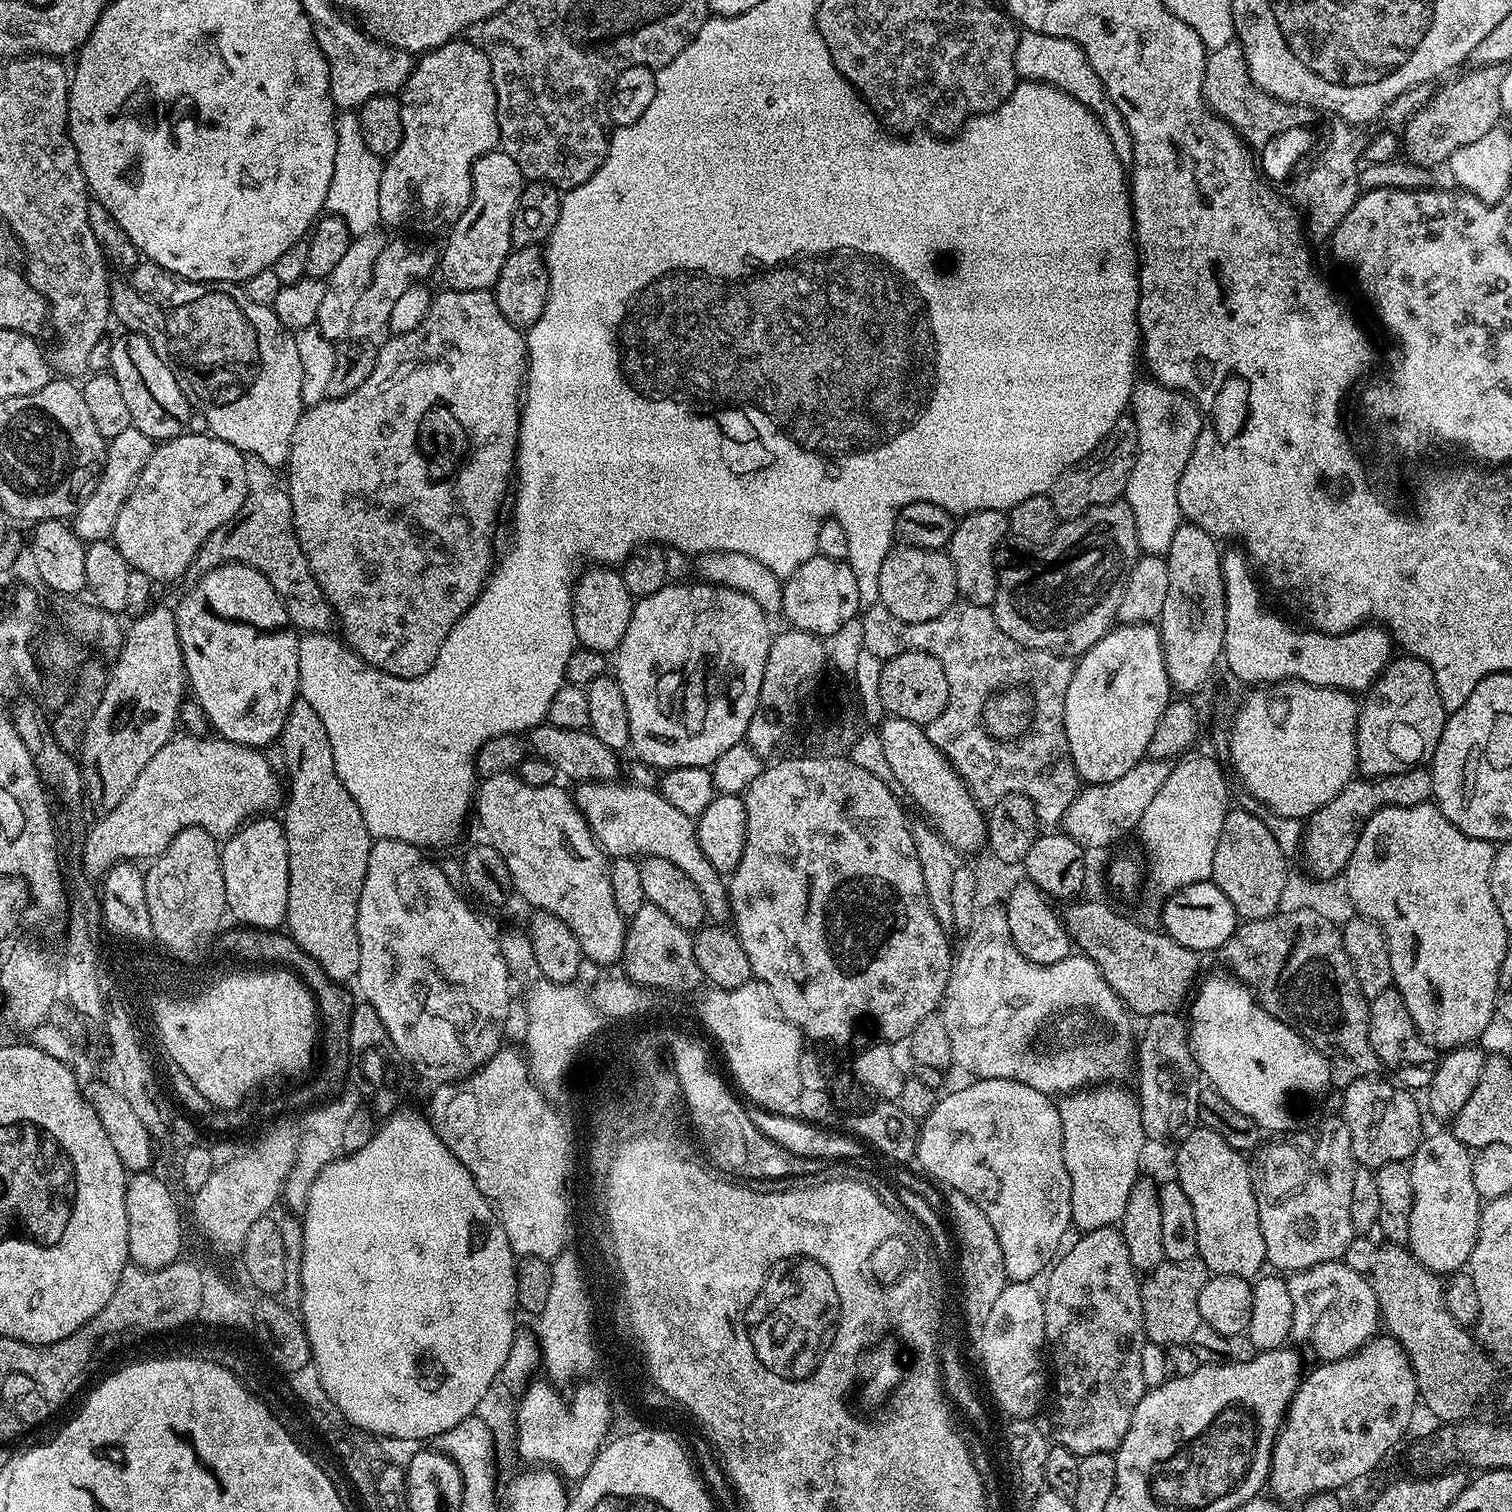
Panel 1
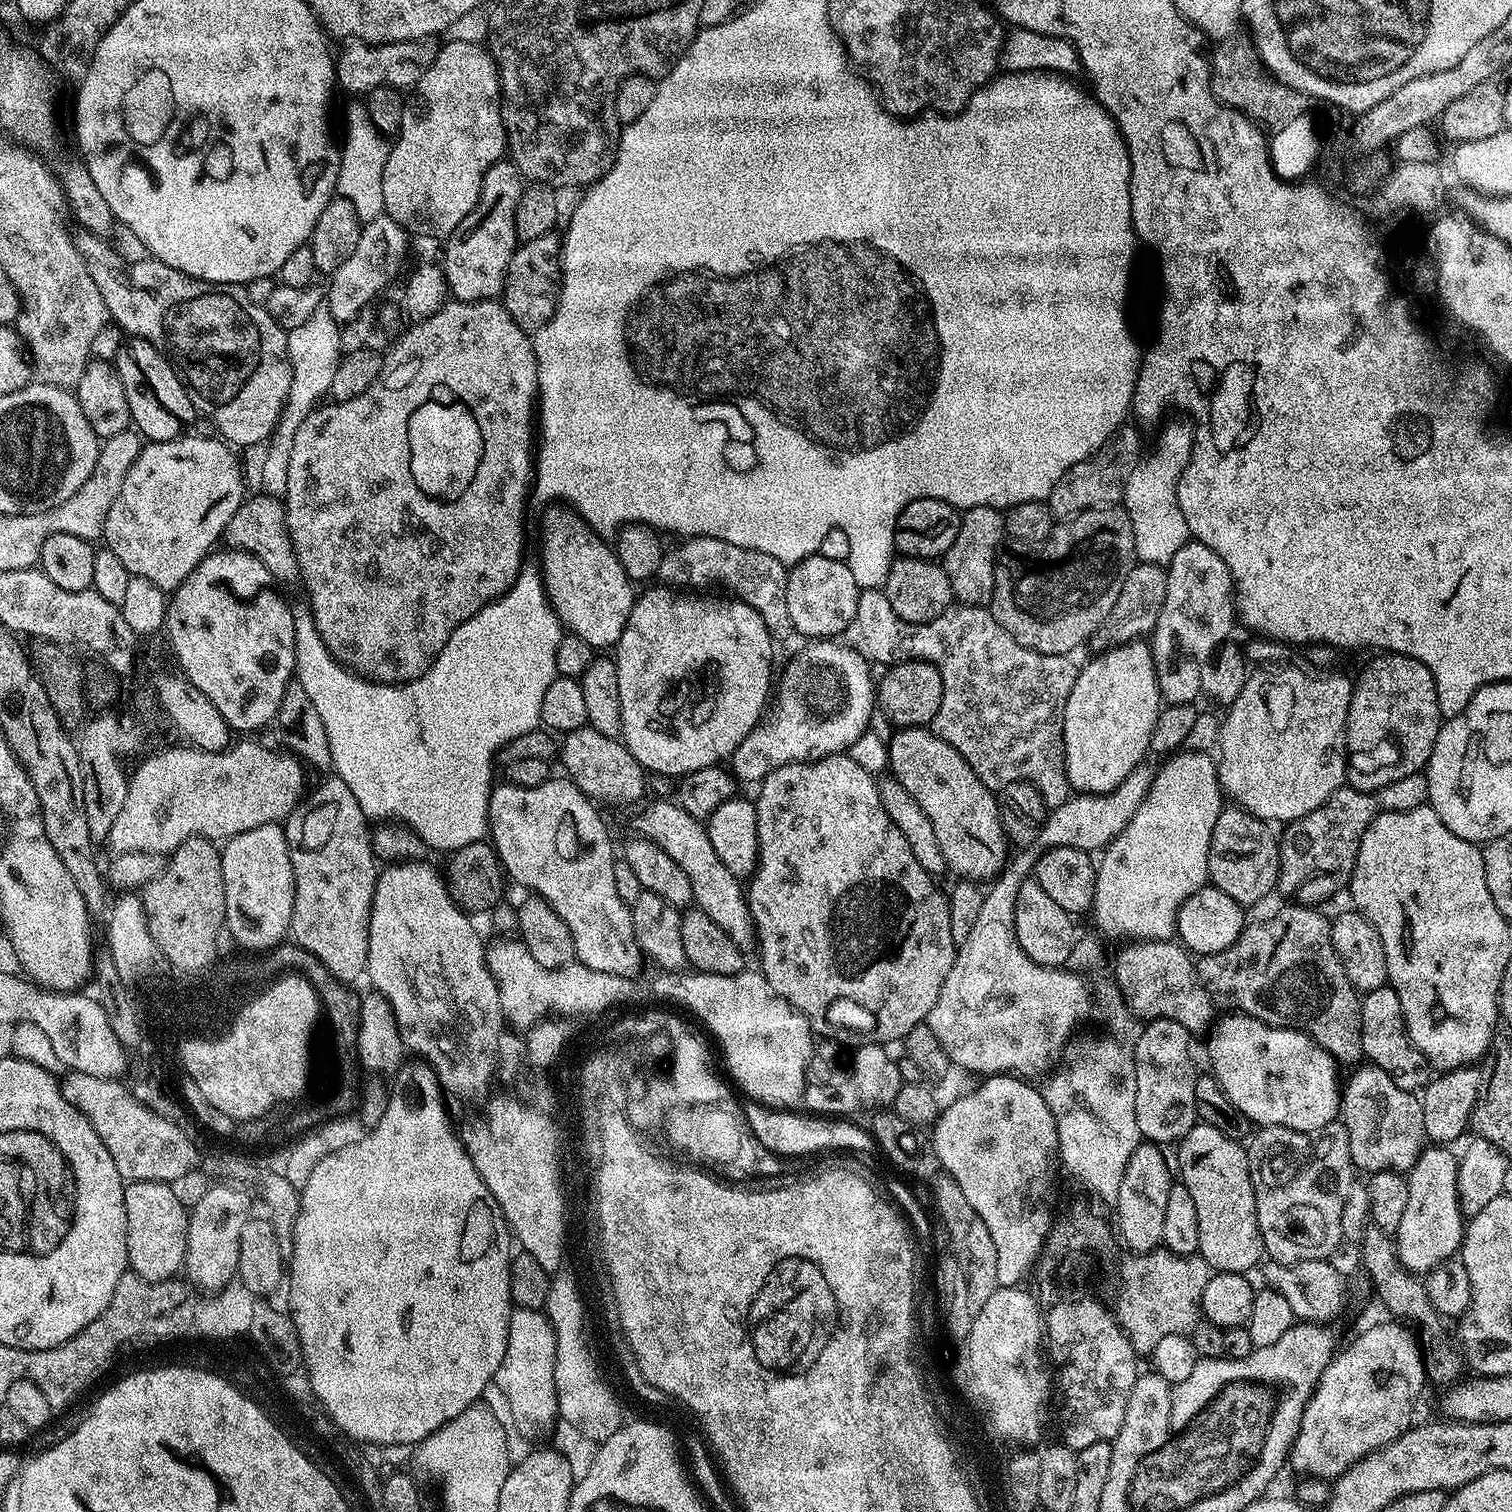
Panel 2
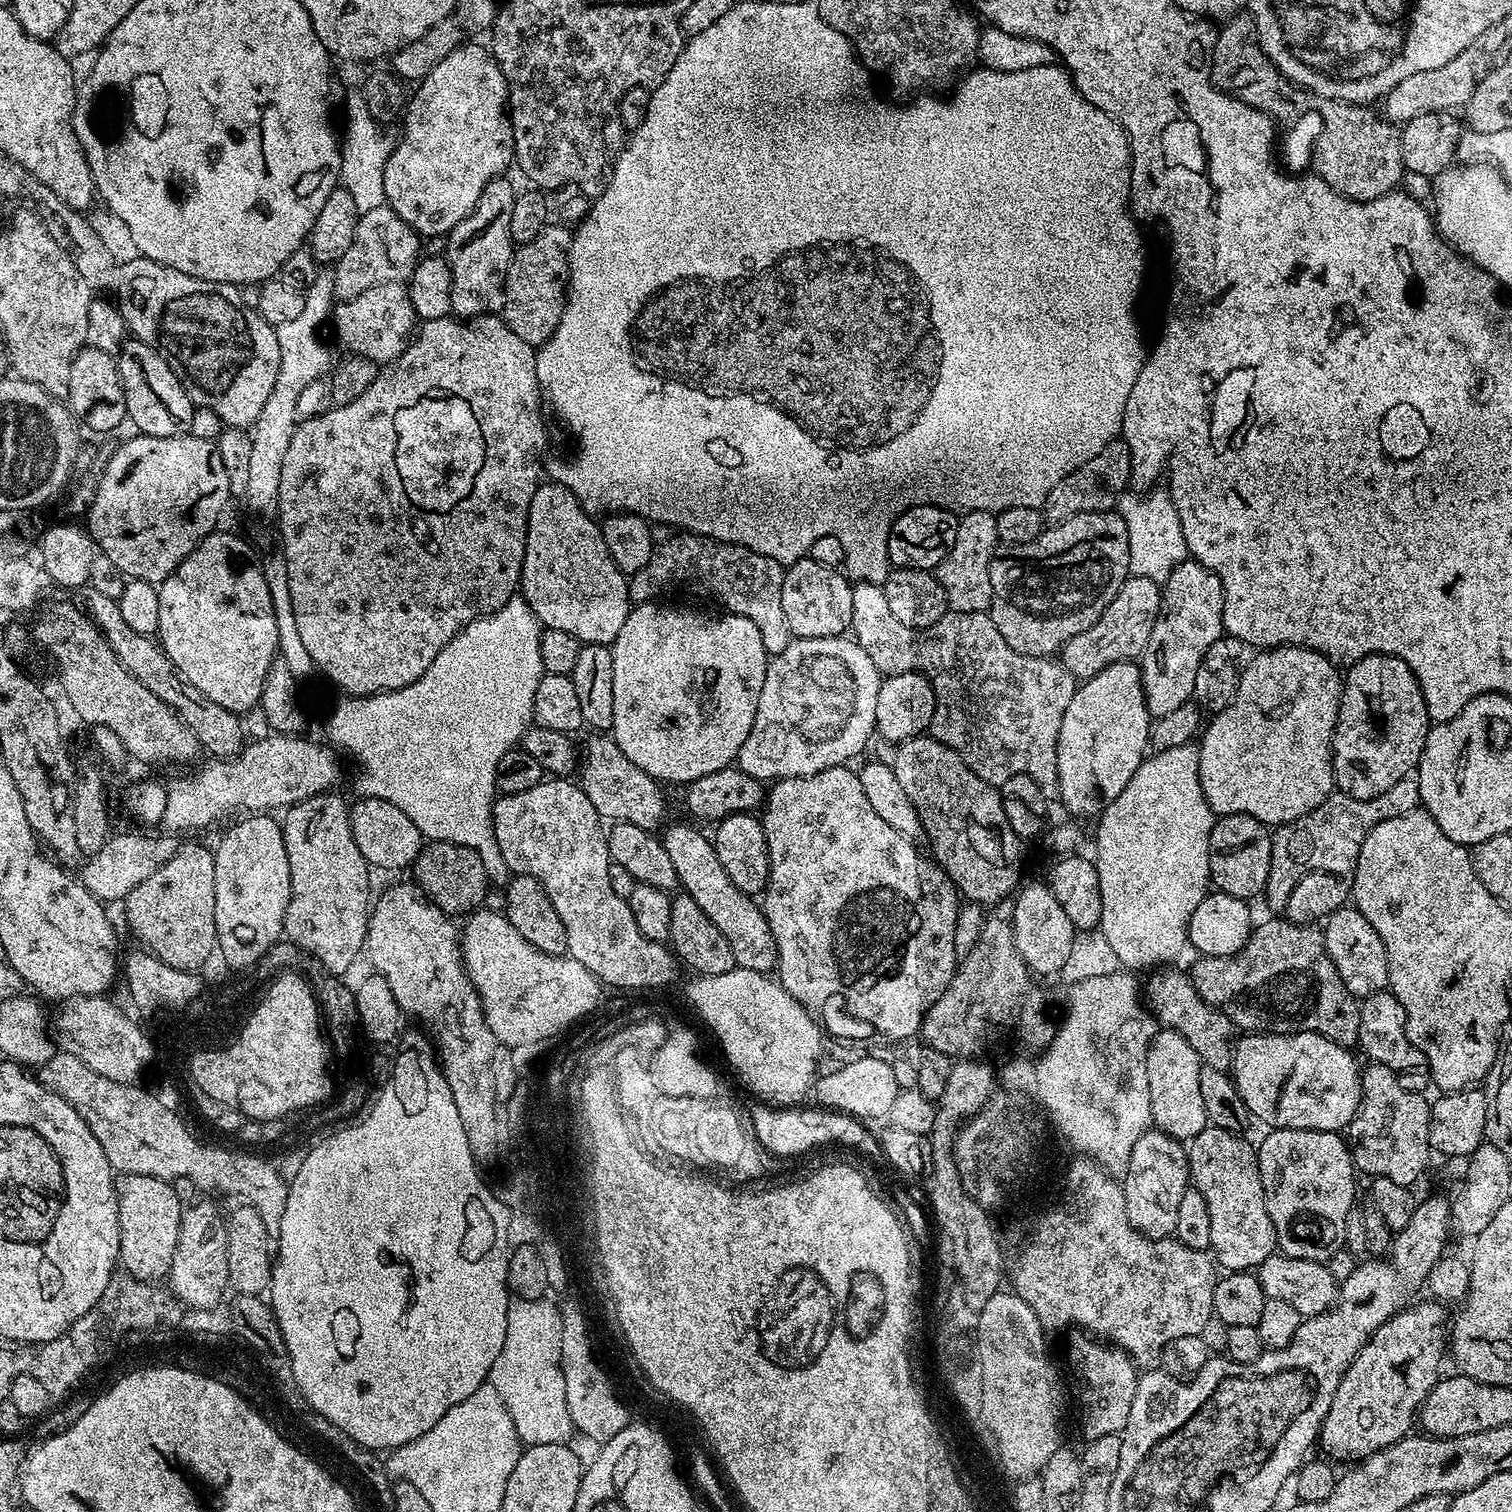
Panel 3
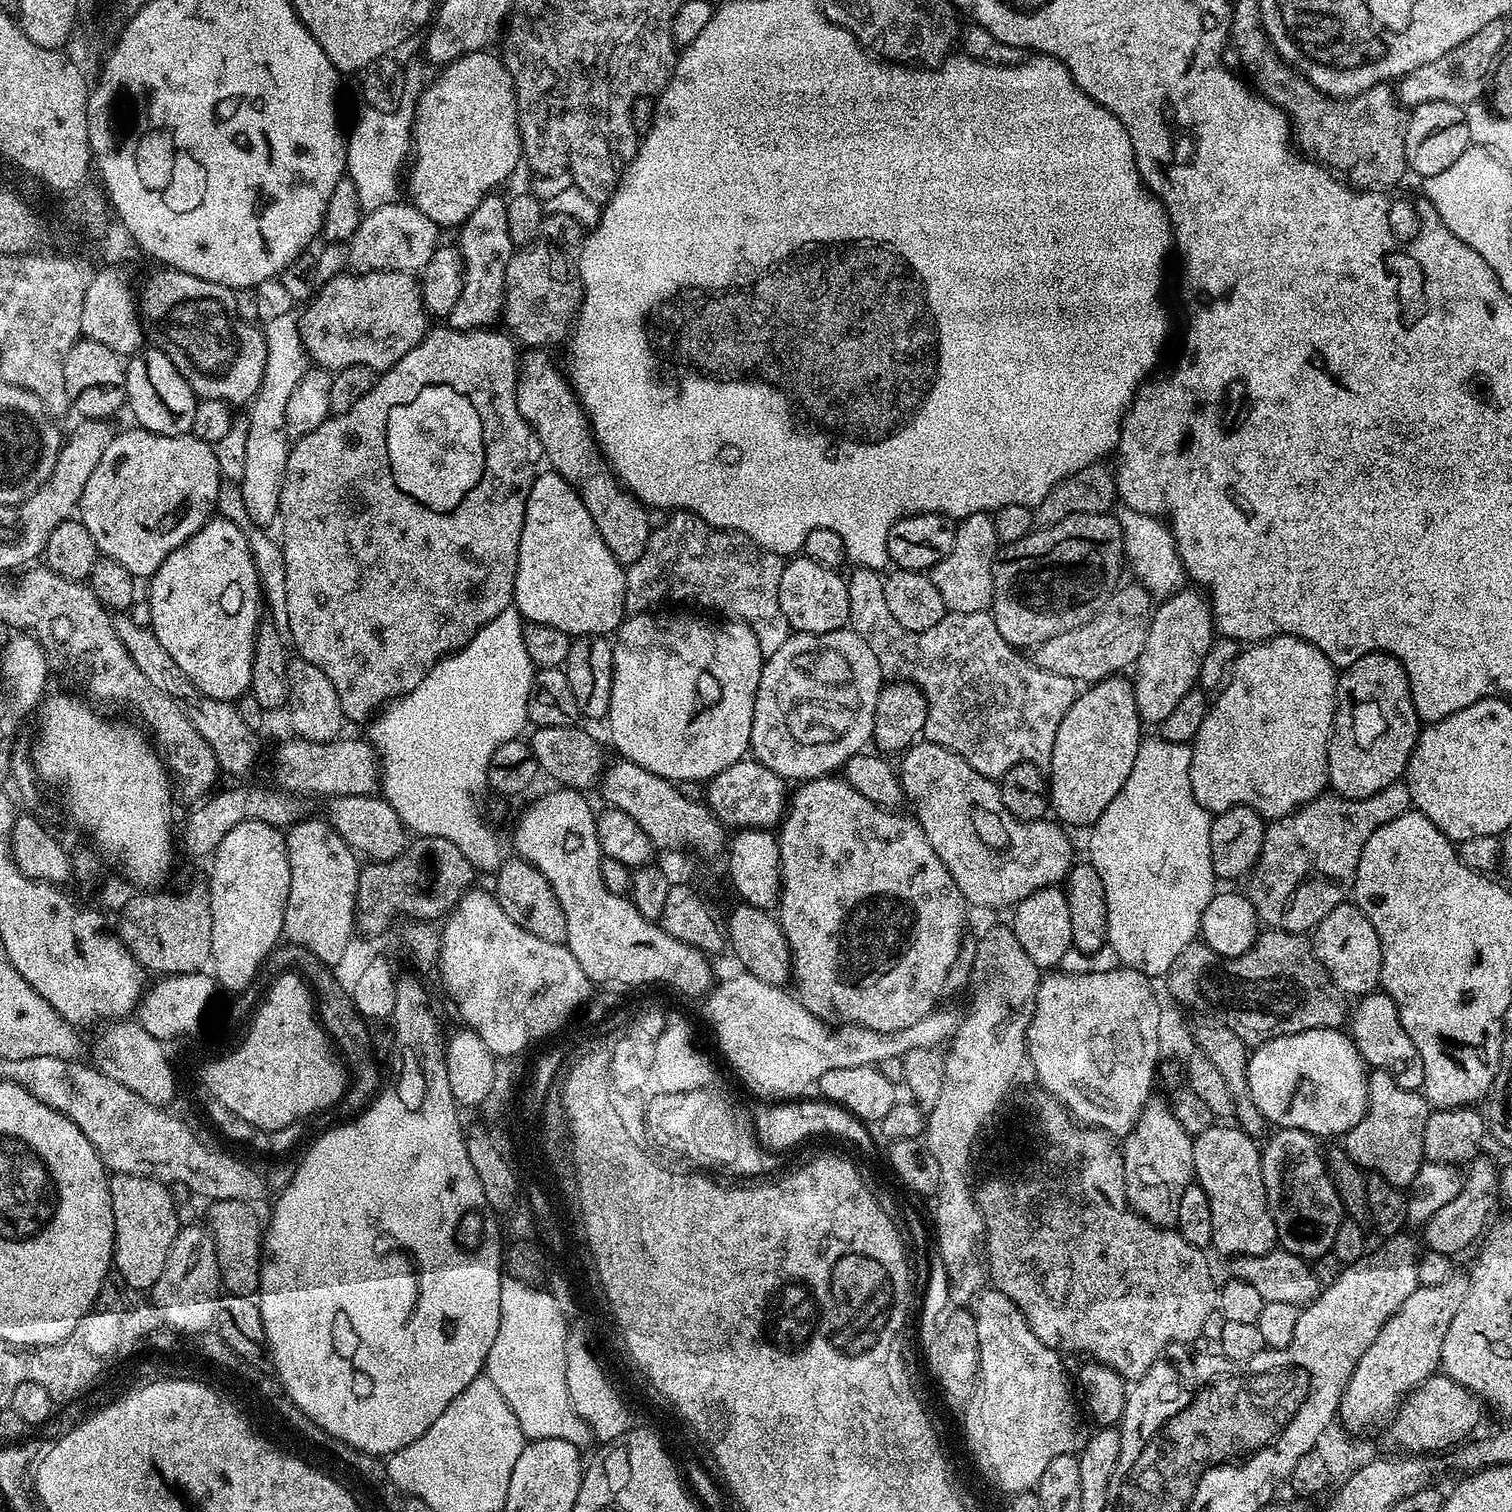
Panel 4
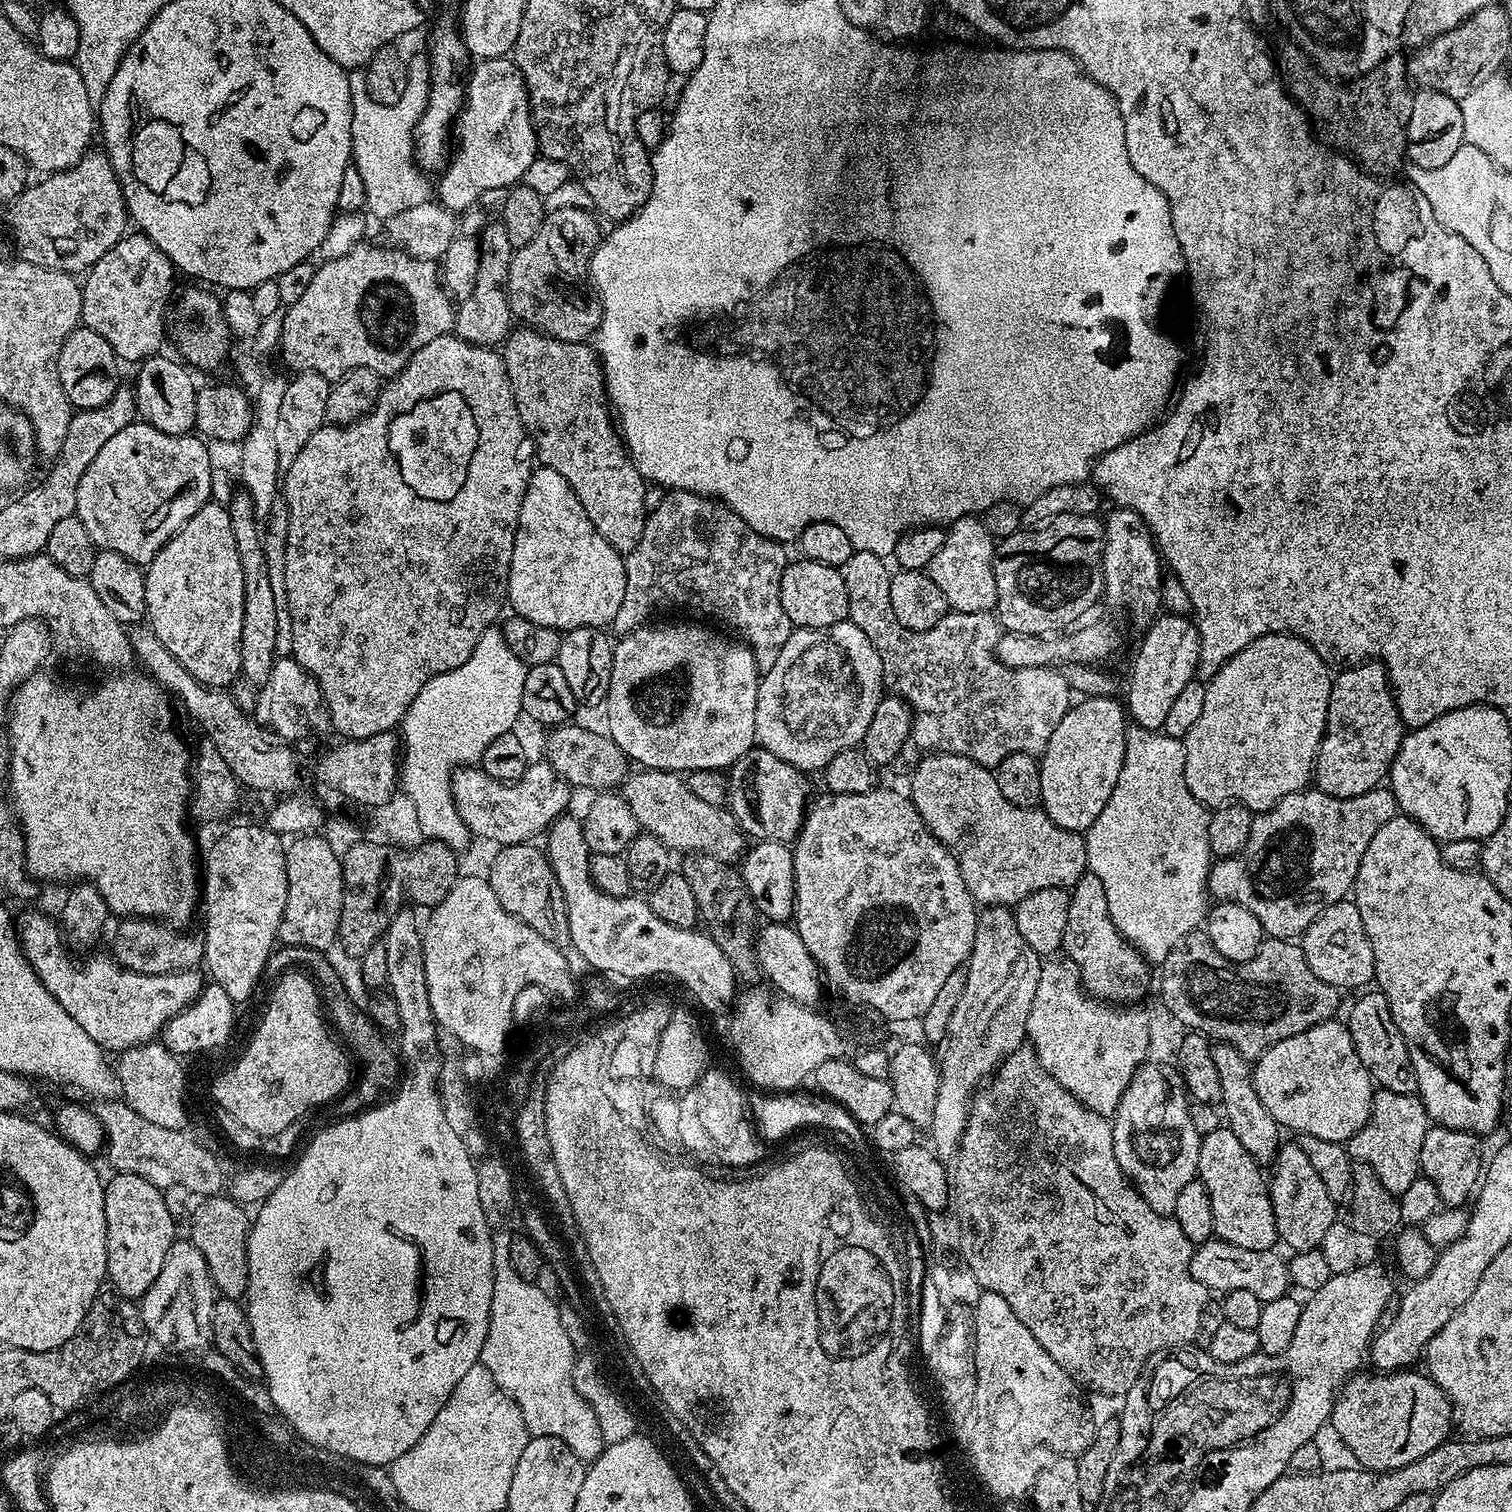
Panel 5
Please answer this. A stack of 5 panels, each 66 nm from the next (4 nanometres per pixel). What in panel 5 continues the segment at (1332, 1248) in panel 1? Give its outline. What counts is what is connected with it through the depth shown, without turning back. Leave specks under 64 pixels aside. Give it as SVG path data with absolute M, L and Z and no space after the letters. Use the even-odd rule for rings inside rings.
M1296 1142L1281 1143L1280 1148L1276 1151L1272 1170L1268 1184L1268 1197L1272 1200L1279 1243L1292 1248L1293 1253L1317 1251L1326 1235L1326 1230L1338 1220L1338 1214L1336 1214L1338 1207L1335 1201L1327 1193L1326 1186L1322 1184L1322 1179L1319 1178L1317 1171L1311 1166L1310 1158ZM1304 1191L1316 1196L1316 1200L1309 1202L1308 1208L1300 1208L1300 1195ZM1319 1216L1324 1221L1320 1221Z

